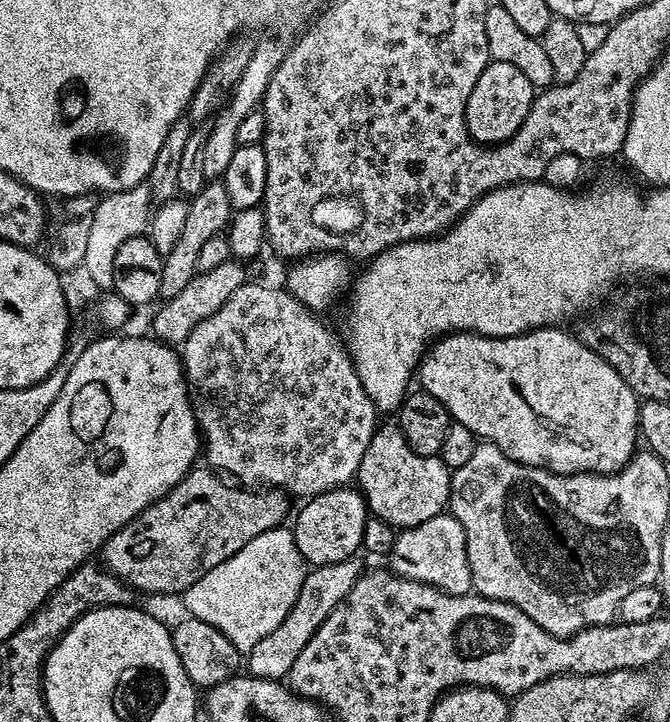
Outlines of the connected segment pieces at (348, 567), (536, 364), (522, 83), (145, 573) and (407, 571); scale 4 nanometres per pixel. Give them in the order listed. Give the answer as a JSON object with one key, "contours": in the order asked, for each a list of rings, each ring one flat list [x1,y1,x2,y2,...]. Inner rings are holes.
{"contours":[[[349,558,342,562,315,565,311,570,305,571,302,590,298,590,298,598,294,598,294,606,290,606,290,614,278,622,278,627,270,630,258,646,254,646,246,653,247,675,266,678,267,680,283,681,288,675,290,666,298,659,298,654,306,650,306,642,318,634,322,622,334,614,334,610,344,601,346,594,354,590,354,582,362,574,359,559]],[[549,326,535,328,532,332,523,332,521,336,477,336,470,332,454,332,439,337,425,351,424,358,418,369,418,384,425,392,429,392,452,415,455,423,466,426,481,441,496,444,498,450,502,450,519,464,525,464,531,468,545,468,548,472,557,472,560,476,573,476,579,472,617,472,619,468,627,466,637,451,638,433,640,431,640,405,634,390,620,377,618,370,614,370,612,364,605,362,597,352,591,352,584,343,575,335,563,332,563,327]],[[489,59,482,70,478,82,474,82,474,90,470,90,470,98,466,102,466,126,468,134,477,144,491,146,509,140,522,126,528,117,528,111,534,103,534,89,530,78,518,70,518,66,510,66,510,62,498,62]],[[193,467,157,504,142,510,142,514,135,516,130,524,122,526,105,542,102,549,103,567,137,593,153,592,156,596,179,597,187,588,194,586,198,578,214,570,214,566,238,554,238,550,242,550,250,538,258,538,258,534,266,530,281,527,287,521,284,519,288,516,288,503,289,497,279,490,245,490,233,486,223,475,207,467]],[[441,514,430,518,430,522,422,522,413,528,405,528,399,533,390,553,391,571,398,576,405,576,436,588,451,596,467,596,473,591,470,562,466,558,466,534,462,530,462,522,458,522,451,514]]]}

